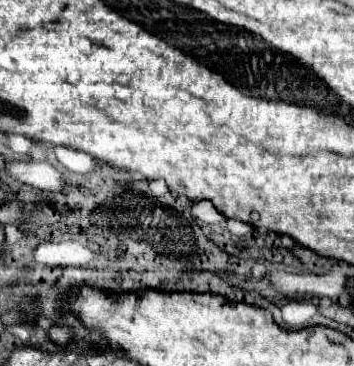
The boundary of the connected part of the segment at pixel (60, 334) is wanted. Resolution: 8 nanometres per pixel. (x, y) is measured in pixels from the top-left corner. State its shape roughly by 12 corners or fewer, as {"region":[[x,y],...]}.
{"region":[[52,324],[48,338],[58,346],[68,346],[72,330],[66,324]]}

